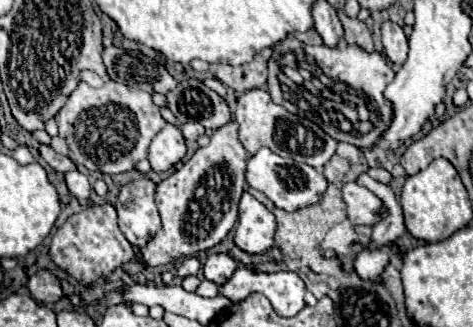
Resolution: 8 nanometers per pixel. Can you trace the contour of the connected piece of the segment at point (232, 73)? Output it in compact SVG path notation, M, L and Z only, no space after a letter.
M265 48L255 54L253 62L241 64L241 66L229 66L229 64L211 64L209 74L235 92L243 94L245 90L261 88L267 82L267 60L271 58L271 48Z

